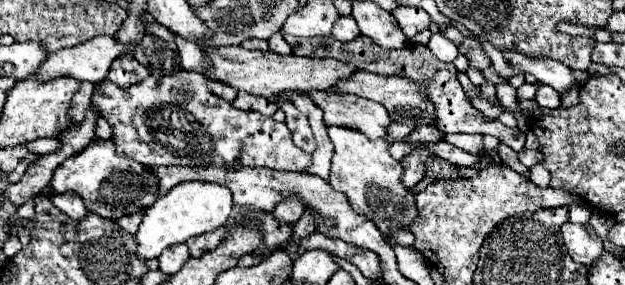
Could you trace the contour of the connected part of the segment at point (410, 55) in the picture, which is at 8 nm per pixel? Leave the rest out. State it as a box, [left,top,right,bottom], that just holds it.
[326,36,526,152]

